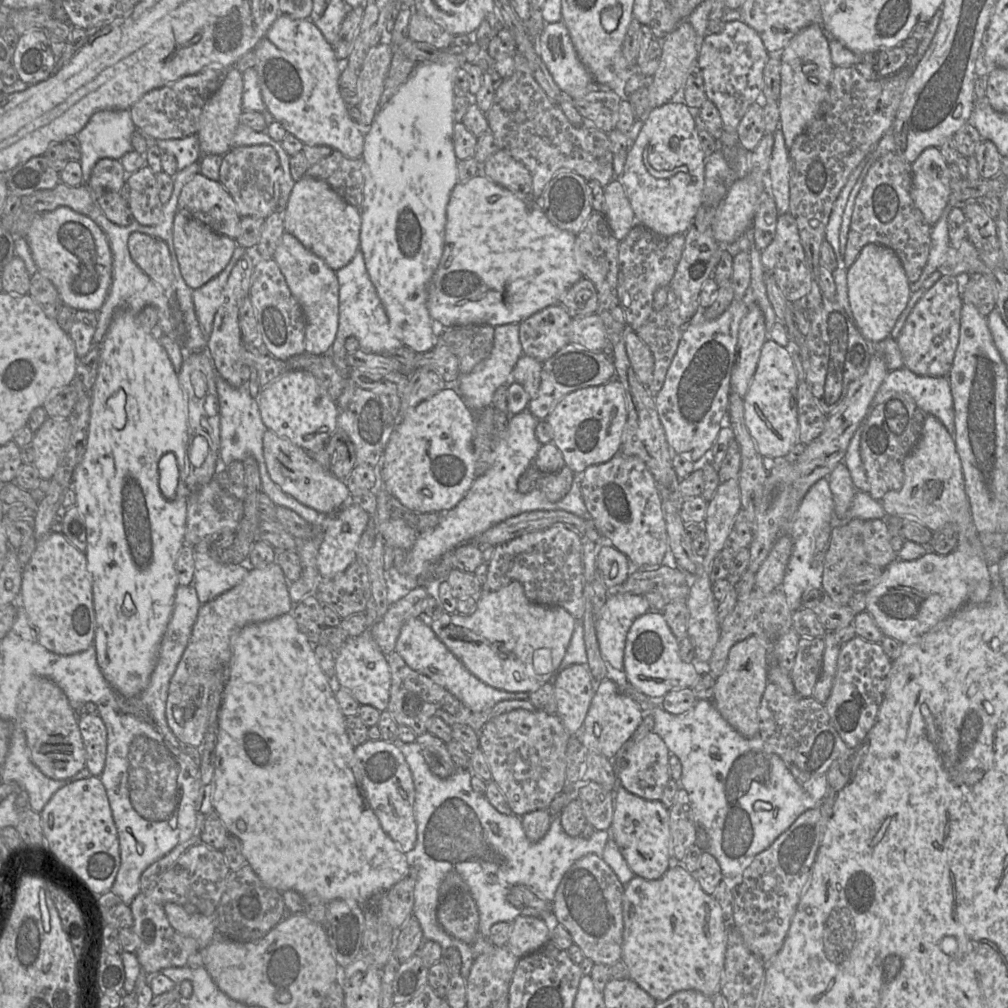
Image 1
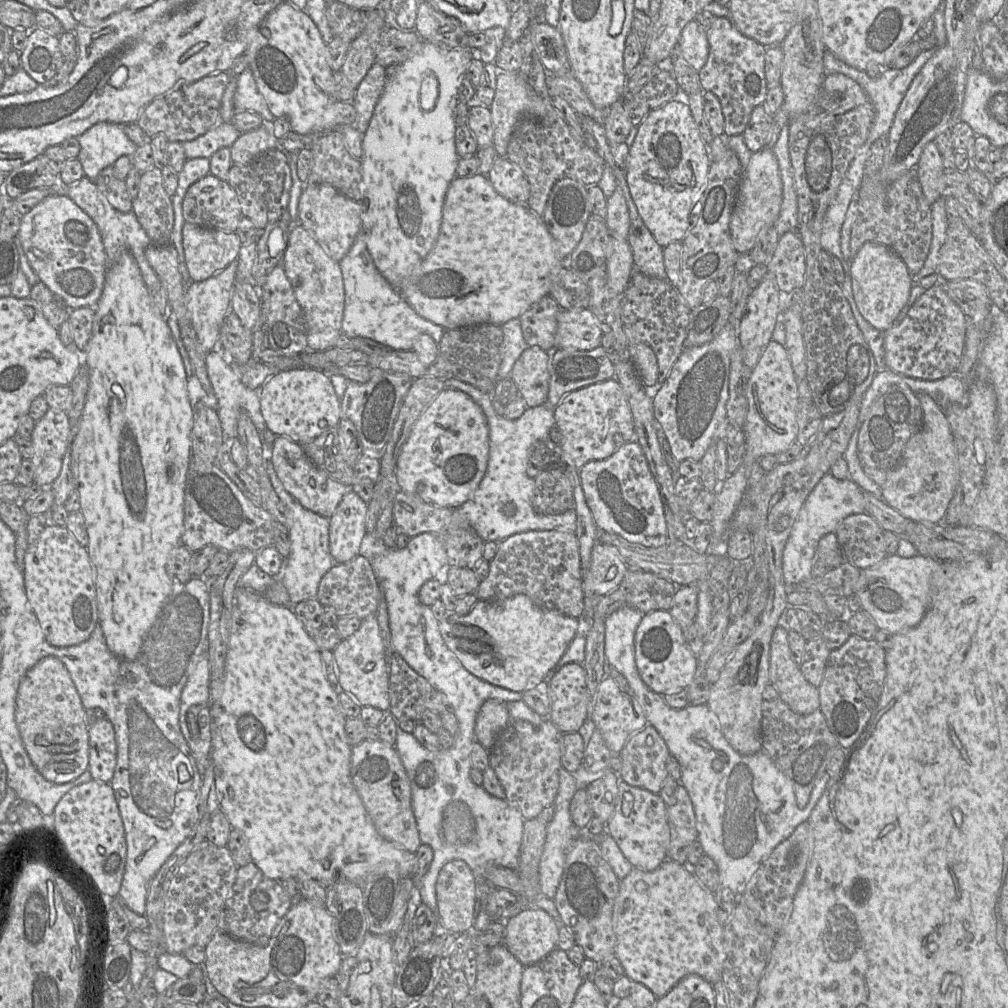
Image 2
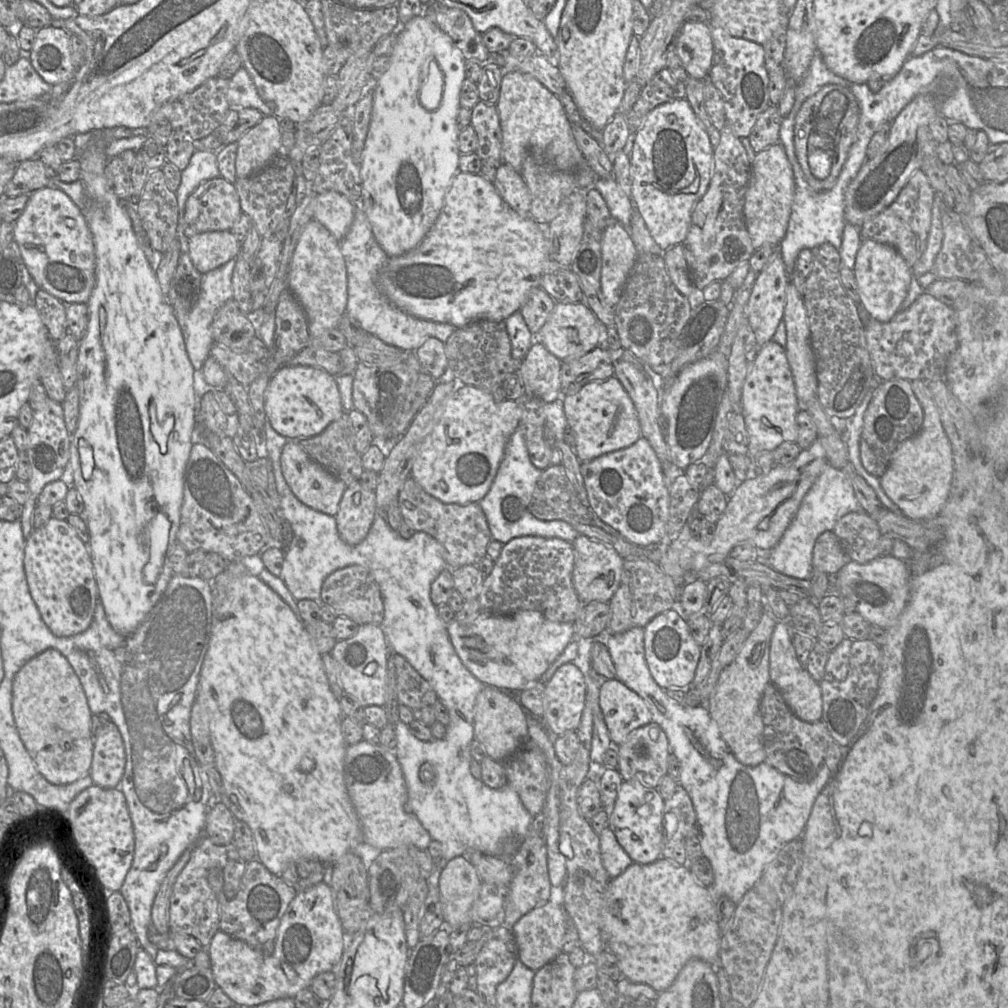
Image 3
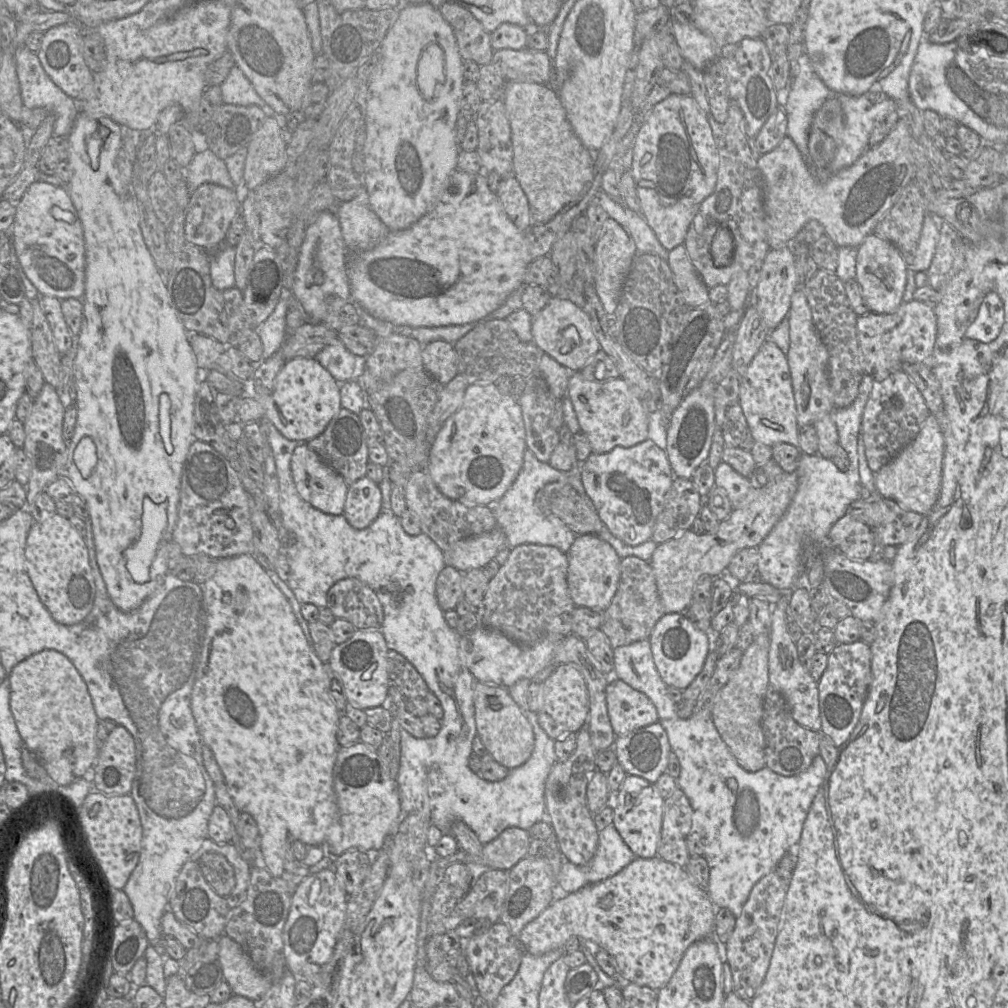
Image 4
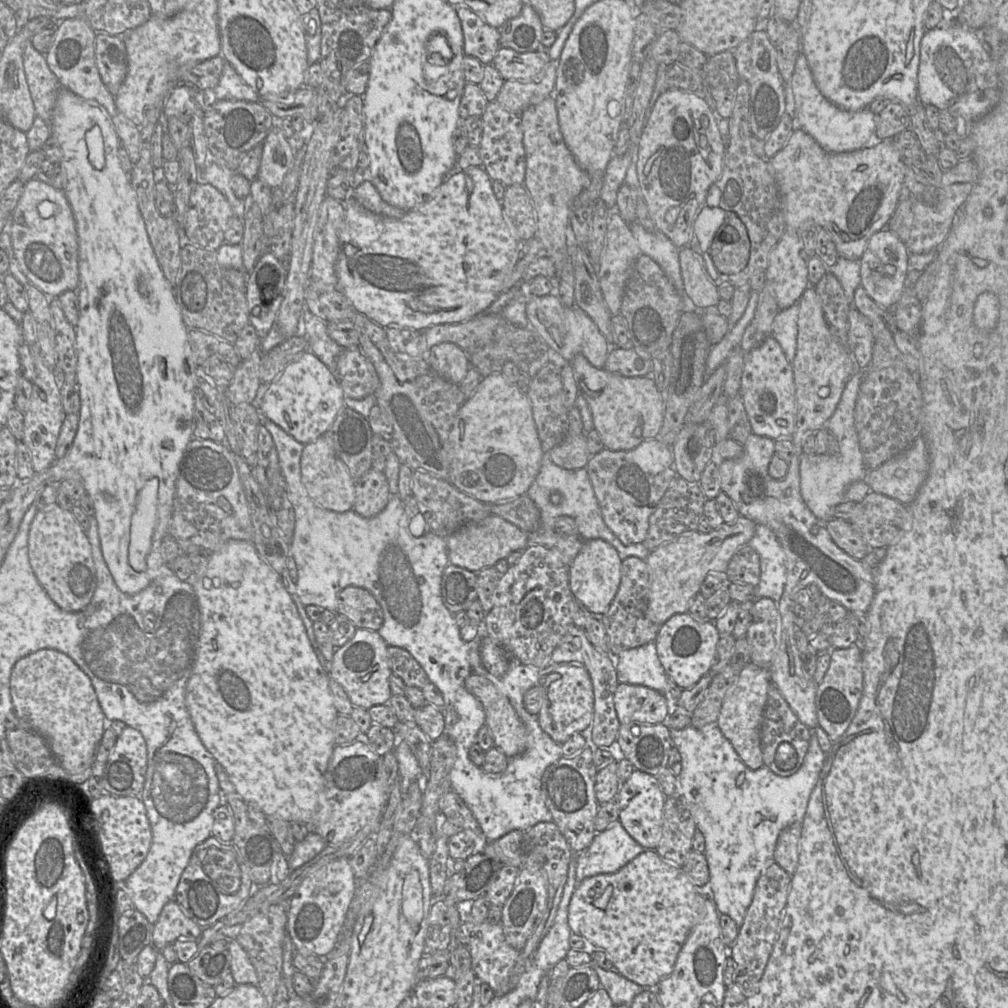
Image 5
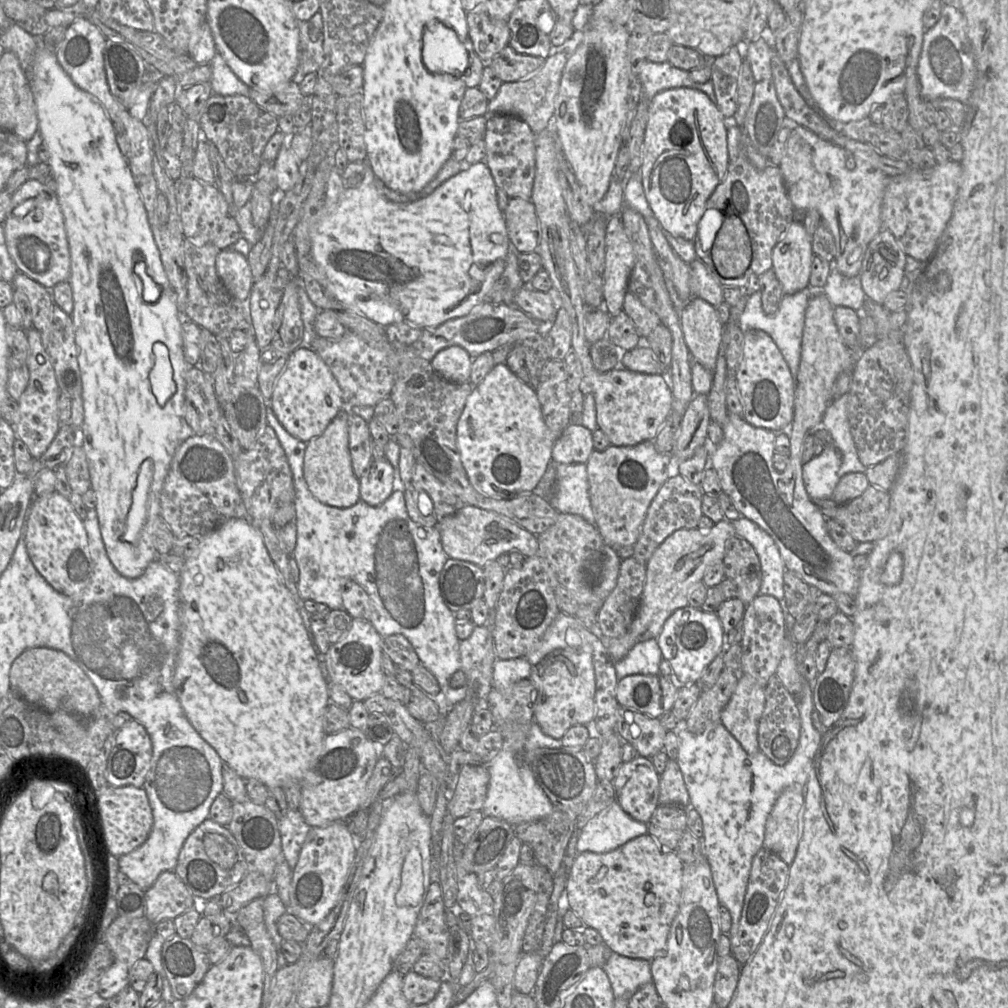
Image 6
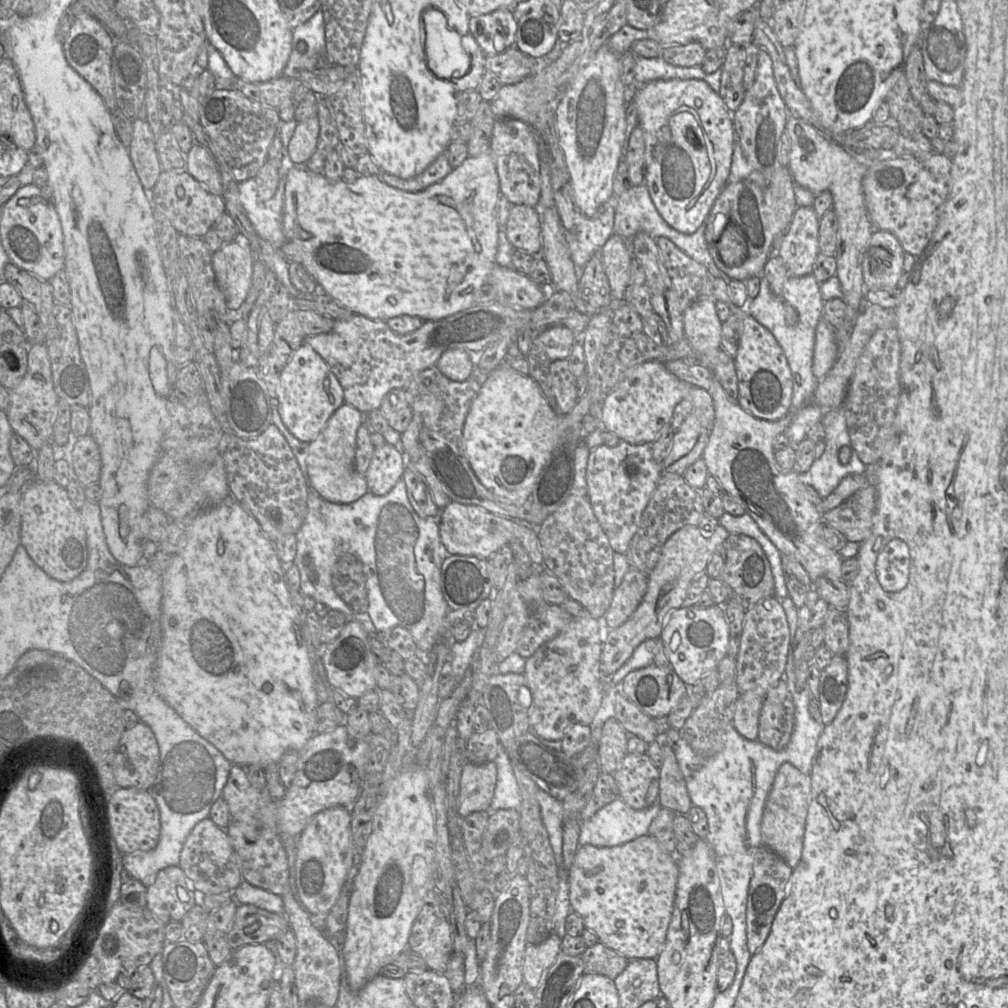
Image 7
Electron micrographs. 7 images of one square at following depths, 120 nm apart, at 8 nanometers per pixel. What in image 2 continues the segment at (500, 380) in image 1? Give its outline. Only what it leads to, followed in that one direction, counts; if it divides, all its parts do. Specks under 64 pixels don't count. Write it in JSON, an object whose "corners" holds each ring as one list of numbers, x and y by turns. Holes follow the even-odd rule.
{"corners":[[519,318,507,321,501,325,501,329,503,331,502,360,497,374,497,381,509,376,516,360,529,347,523,337]]}

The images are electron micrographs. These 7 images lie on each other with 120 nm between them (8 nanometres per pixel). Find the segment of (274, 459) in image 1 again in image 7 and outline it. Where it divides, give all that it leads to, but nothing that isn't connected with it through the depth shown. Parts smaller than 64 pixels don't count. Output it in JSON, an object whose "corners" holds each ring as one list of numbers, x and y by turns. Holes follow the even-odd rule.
{"corners":[[344,402,329,418,326,426,324,429,319,433,316,439,309,443,309,453,307,457,307,471,310,480,311,488,313,488,324,500,328,502,335,503,335,504,351,504,361,498,364,494,368,492,368,486,365,477,361,476,356,468,355,468,355,449,356,449,356,437,357,437,357,430,363,423,364,415,368,413,362,413,361,411,357,410,355,407,347,404]]}

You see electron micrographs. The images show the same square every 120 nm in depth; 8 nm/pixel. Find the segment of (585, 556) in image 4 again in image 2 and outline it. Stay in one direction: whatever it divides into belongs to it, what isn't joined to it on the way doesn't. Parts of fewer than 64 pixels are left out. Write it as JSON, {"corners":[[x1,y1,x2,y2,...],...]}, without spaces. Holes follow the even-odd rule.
{"corners":[[596,543,587,571,584,571,582,590,587,597,603,597,620,586,628,566,616,547]]}

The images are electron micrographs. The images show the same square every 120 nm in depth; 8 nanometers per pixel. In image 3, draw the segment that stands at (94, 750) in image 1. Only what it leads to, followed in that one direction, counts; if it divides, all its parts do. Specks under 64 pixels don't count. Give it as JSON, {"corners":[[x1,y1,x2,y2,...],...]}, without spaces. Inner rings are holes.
{"corners":[[109,721,103,724,100,732,97,732,93,740,93,754,89,770,93,784,102,788,118,788,125,768,125,748,121,734,117,726]]}

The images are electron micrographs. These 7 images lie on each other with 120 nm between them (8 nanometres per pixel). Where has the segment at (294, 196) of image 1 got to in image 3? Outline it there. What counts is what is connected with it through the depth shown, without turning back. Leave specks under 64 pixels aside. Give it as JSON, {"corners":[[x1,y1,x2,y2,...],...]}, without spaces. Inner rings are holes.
{"corners":[[333,190,315,194,312,198,312,217,341,241,352,225,357,204]]}

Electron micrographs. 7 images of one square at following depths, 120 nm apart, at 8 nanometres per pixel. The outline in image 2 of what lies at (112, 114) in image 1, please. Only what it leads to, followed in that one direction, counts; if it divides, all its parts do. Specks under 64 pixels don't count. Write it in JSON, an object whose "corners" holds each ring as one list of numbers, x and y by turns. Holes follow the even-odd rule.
{"corners":[[99,122,78,136,84,176,95,181,104,168,112,166,121,156,132,156,137,145,124,132,125,124]]}

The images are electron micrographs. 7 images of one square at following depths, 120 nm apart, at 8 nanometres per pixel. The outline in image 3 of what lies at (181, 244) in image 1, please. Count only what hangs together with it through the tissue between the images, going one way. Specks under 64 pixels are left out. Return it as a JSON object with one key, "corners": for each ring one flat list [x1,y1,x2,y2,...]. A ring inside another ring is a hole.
{"corners":[[230,230,195,234,188,239,188,253,195,268,205,274,241,253,241,243]]}

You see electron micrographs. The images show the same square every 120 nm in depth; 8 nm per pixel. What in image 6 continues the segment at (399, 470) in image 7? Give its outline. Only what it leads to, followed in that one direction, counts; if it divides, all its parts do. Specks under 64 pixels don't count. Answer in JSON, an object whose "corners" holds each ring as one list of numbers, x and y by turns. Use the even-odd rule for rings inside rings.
{"corners":[[386,457,372,458,359,482,360,499,370,506,380,506,393,492,394,468]]}

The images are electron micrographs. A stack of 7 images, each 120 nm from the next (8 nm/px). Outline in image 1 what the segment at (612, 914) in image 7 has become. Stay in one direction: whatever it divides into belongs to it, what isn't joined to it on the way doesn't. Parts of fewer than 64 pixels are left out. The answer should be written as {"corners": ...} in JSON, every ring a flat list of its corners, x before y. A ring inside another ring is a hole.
{"corners":[[673,863,659,879,647,880,635,875,625,885,623,902,623,942,621,960,629,970,630,979,657,1002,682,990,696,990,708,997,720,993,727,948,728,924,720,905,707,894,693,874,681,863],[518,916,505,945,519,959,543,947,551,939,551,930,545,920,532,916]]}

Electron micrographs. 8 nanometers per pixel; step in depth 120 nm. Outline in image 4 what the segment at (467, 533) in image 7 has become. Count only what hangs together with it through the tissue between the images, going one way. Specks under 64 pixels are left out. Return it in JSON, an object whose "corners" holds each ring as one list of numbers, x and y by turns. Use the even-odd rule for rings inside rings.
{"corners":[[496,526,489,532,455,543,450,550,443,552,445,563,460,572,476,568,482,569,495,558,503,546,507,546,506,535,501,528]]}

